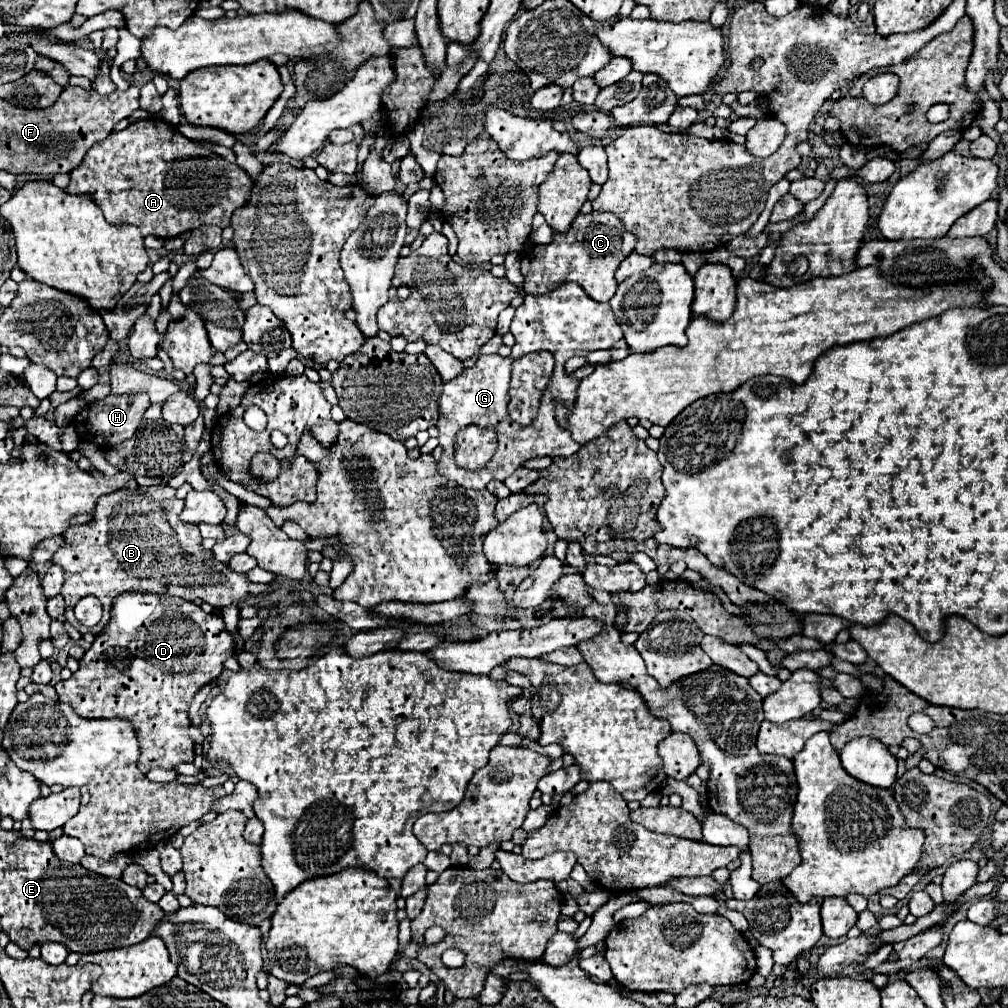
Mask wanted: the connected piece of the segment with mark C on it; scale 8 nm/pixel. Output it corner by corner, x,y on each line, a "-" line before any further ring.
580,213
566,233
554,233
552,243
532,245
520,253
524,293
544,295
560,283
578,283
594,301
610,301
616,293
614,271
634,251
638,237
624,229
616,213

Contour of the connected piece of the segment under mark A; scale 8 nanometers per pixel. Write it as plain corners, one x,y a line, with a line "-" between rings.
160,117
140,119
130,123
124,131
110,133
106,141
98,141
86,153
82,165
72,169
68,193
90,193
110,223
130,223
140,227
142,235
154,235
160,239
176,237
184,231
192,231
200,225
228,227
234,209
242,207
252,191
252,177
236,163
214,155
212,151
196,145
180,135
174,125
166,125

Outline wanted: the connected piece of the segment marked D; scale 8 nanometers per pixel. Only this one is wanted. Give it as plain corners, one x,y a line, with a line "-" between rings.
150,593
122,595
114,599
112,619
80,659
80,669
68,681
56,683
54,689
58,699
68,703
80,717
124,717
132,721
142,751
138,759
142,773
154,767
174,769
178,763
194,761
194,741
188,735
190,719
186,711
194,691
204,685
188,687
188,679
178,679
178,673
186,677
188,673
220,667
234,655
234,641
222,617
204,613
190,601
162,599

